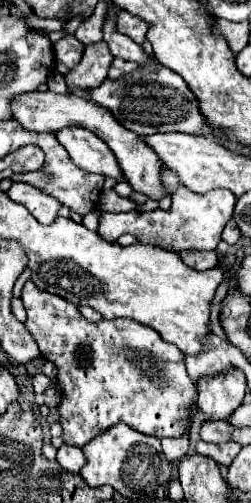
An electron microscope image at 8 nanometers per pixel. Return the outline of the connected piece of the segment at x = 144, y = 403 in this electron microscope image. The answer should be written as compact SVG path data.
M28 281L22 289L22 303L28 313L24 323L26 329L36 339L42 357L58 367L58 423L62 427L64 443L84 447L92 437L116 423L126 423L132 429L158 439L180 437L186 433L190 409L196 399L196 385L192 385L184 367L184 355L176 345L166 343L152 327L132 319L102 319L98 323L90 323L80 315L76 305L36 289L32 281Z

